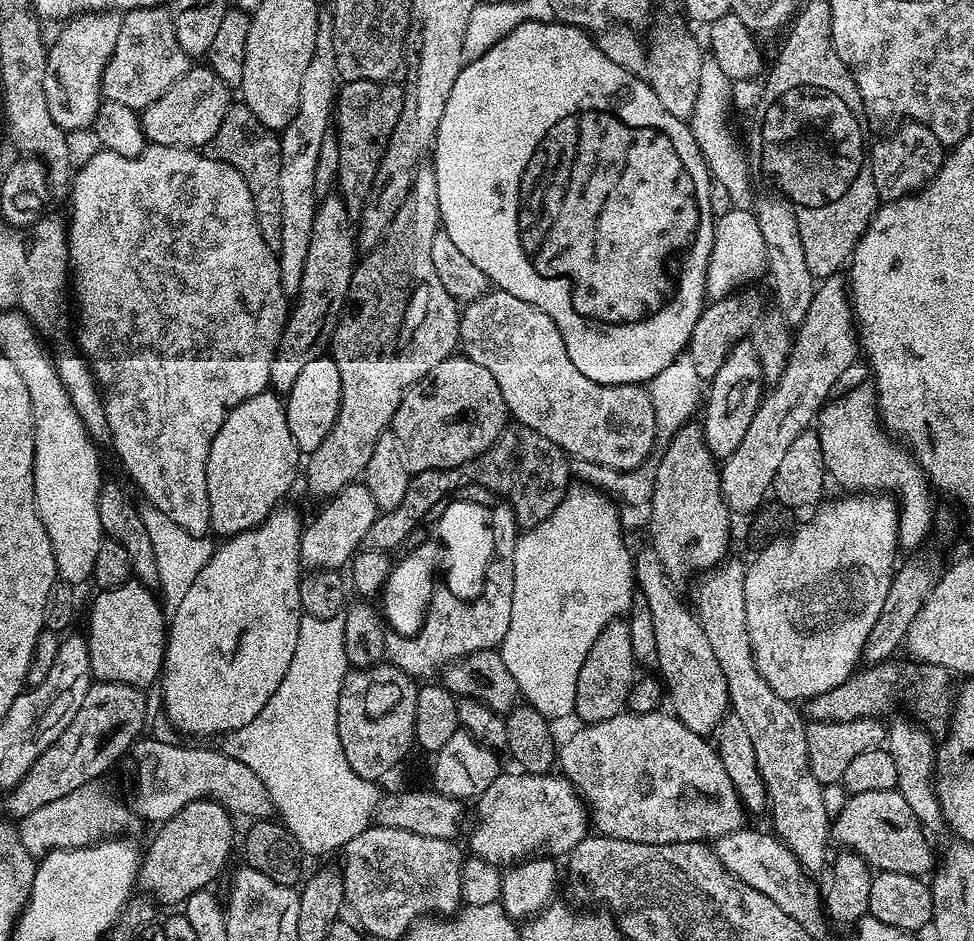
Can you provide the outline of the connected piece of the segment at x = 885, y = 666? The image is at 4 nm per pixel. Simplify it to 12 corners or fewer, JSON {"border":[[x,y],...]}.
{"border":[[918,663],[863,667],[807,703],[812,720],[852,721],[885,715],[902,674],[918,696],[915,719],[933,736],[948,711],[929,696]]}

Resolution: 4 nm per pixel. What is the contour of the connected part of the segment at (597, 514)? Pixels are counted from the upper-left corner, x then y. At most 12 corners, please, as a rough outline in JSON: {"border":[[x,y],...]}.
{"border":[[572,486],[516,537],[498,651],[520,696],[573,715],[594,638],[631,609],[617,505]]}

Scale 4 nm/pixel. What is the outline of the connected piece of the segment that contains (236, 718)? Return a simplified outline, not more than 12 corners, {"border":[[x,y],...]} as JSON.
{"border":[[302,519],[227,537],[171,613],[180,732],[258,718],[300,625]]}

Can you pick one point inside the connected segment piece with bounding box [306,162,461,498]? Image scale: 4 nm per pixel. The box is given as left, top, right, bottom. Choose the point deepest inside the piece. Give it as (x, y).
(399, 324)

